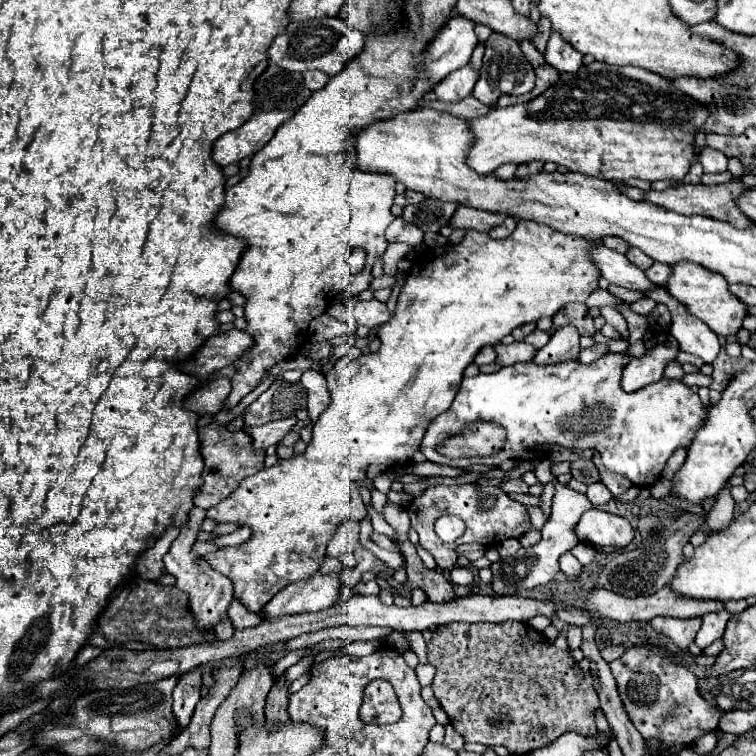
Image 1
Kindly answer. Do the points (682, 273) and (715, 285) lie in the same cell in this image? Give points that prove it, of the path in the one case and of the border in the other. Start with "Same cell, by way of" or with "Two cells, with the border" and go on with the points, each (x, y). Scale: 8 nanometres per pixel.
Same cell, by way of (699, 280)

